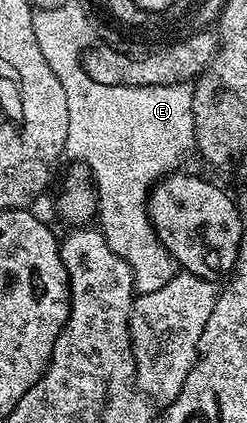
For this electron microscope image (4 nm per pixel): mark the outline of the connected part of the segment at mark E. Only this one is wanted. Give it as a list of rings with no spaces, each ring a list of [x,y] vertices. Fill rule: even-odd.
[[[85,71],[83,75],[61,75],[60,85],[64,85],[64,97],[68,97],[68,141],[65,154],[74,158],[73,162],[84,165],[98,193],[96,223],[108,241],[112,253],[119,255],[134,274],[134,289],[138,295],[156,293],[163,285],[168,285],[176,274],[176,264],[156,237],[146,202],[150,199],[150,189],[159,179],[177,172],[189,151],[195,150],[194,122],[192,121],[193,86],[189,82],[155,87],[117,87],[100,85],[92,81]]]

